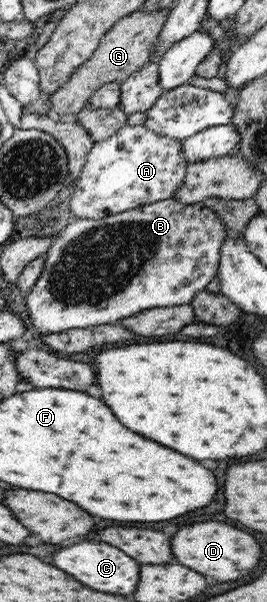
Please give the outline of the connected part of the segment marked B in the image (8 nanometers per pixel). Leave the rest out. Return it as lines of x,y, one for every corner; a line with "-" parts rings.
175,198
145,204
144,206
139,206
138,208
124,211
117,215
104,217
103,219
76,219
74,222
67,224
53,239
48,249
47,258
44,260
43,271
41,271
37,283
34,283
31,291
23,294
29,320
37,332
45,335
68,331
68,329
75,327
87,328
101,324
115,324
119,319
125,319
125,317
129,317
133,313
139,313
139,311
145,311
145,309
173,307
189,303
189,301
192,301
193,295
205,290
217,275
221,243
223,243
223,237
225,237
225,228
223,228
223,222
221,221
222,219
211,209
204,206
203,202
195,205
185,205
177,202

